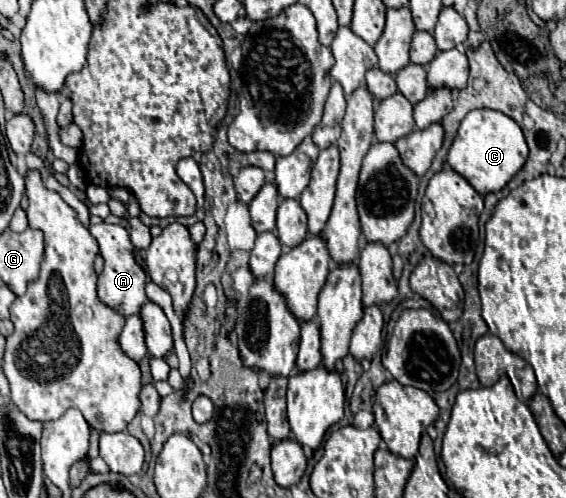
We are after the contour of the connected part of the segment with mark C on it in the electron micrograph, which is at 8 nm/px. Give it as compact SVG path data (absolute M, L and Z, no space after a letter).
M471 110L461 126L459 132L449 148L447 164L461 174L479 194L499 192L525 164L529 156L529 148L523 136L521 126L497 110Z

